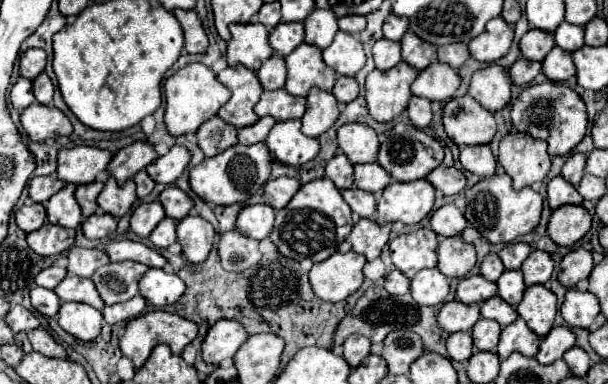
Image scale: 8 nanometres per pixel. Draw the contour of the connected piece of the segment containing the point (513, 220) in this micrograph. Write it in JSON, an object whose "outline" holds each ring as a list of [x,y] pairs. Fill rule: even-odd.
{"outline":[[[508,174],[502,176],[490,176],[480,180],[476,186],[466,190],[466,220],[482,232],[482,236],[492,242],[492,244],[508,244],[516,236],[532,232],[542,214],[542,196],[534,192],[532,188],[522,188],[514,190],[512,188],[512,178]]]}

